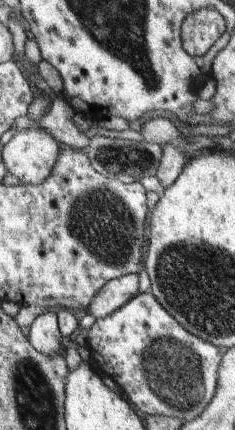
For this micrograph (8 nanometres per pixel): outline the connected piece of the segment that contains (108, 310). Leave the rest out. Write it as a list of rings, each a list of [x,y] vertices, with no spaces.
[[[130,274],[110,280],[93,299],[88,312],[102,319],[125,306],[139,294],[139,276]]]

